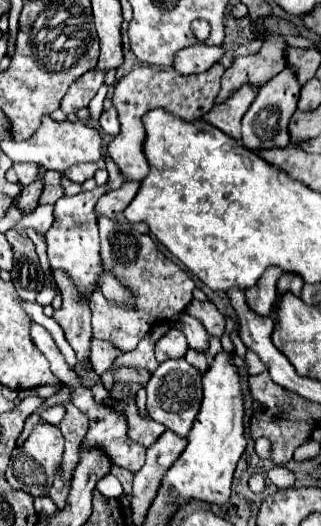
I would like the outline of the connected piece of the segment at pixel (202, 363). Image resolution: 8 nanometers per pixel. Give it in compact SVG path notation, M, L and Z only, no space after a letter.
M190 349L190 351L186 353L186 359L188 359L188 363L192 363L194 367L198 367L202 373L208 369L208 359L206 359L206 353L204 353L204 351L194 351L194 349Z

